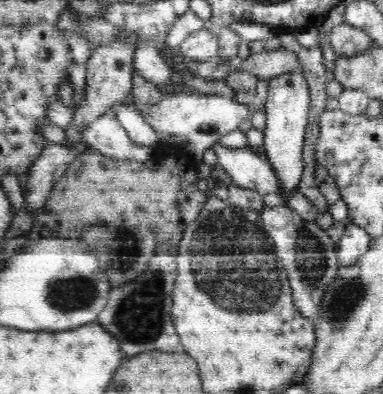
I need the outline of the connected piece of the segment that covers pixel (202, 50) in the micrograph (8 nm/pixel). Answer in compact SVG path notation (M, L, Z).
M203 27L201 30L193 32L179 46L179 50L183 57L197 62L218 56L219 35L217 35L217 29L209 30Z

